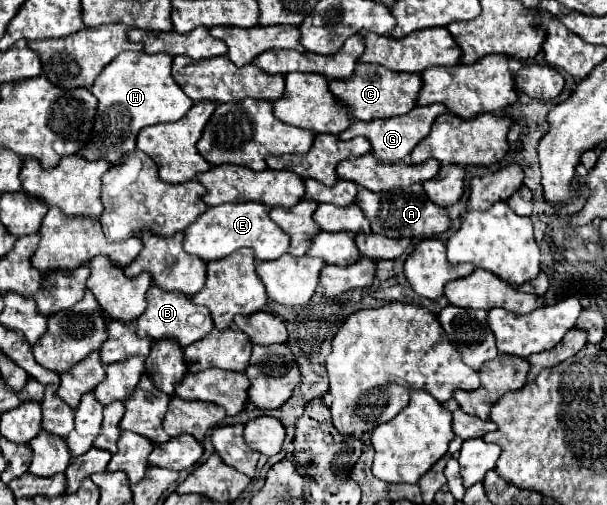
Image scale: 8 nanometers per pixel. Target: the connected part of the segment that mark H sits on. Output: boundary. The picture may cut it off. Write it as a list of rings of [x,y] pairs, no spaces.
[[[123,51],[101,71],[99,79],[93,83],[91,93],[97,97],[97,113],[93,119],[93,135],[79,149],[81,159],[105,159],[111,165],[119,165],[127,153],[135,151],[137,133],[143,127],[177,121],[193,105],[193,101],[183,93],[183,89],[171,77],[171,55],[165,53],[143,53],[143,51]]]

